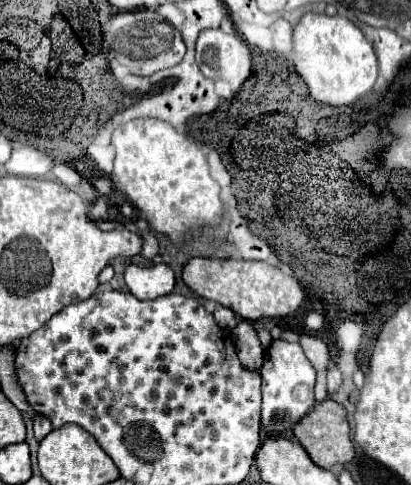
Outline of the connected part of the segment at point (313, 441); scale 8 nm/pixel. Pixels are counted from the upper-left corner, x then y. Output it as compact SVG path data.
M332 399L318 403L310 411L310 415L302 417L298 427L294 427L294 435L300 441L300 445L308 451L310 459L314 459L320 467L326 467L326 469L332 467L334 463L350 463L356 455L352 439L350 439L350 425L348 425L346 409Z

